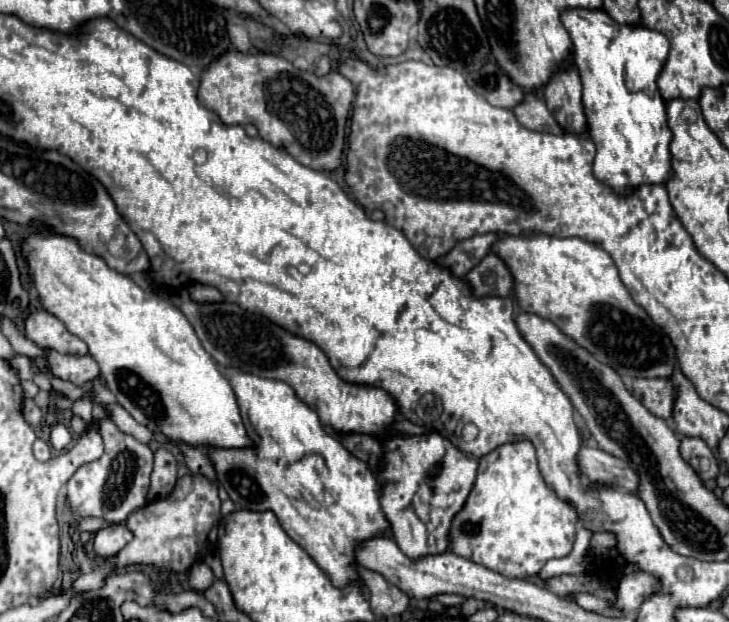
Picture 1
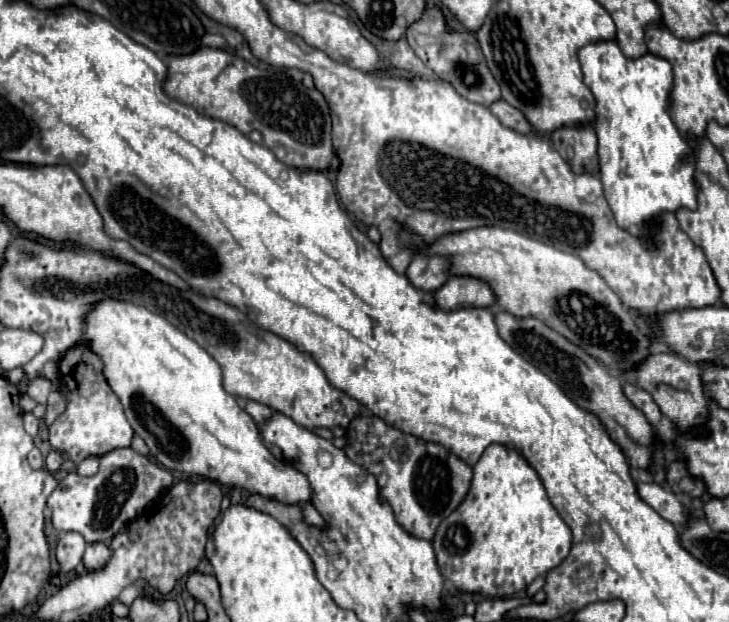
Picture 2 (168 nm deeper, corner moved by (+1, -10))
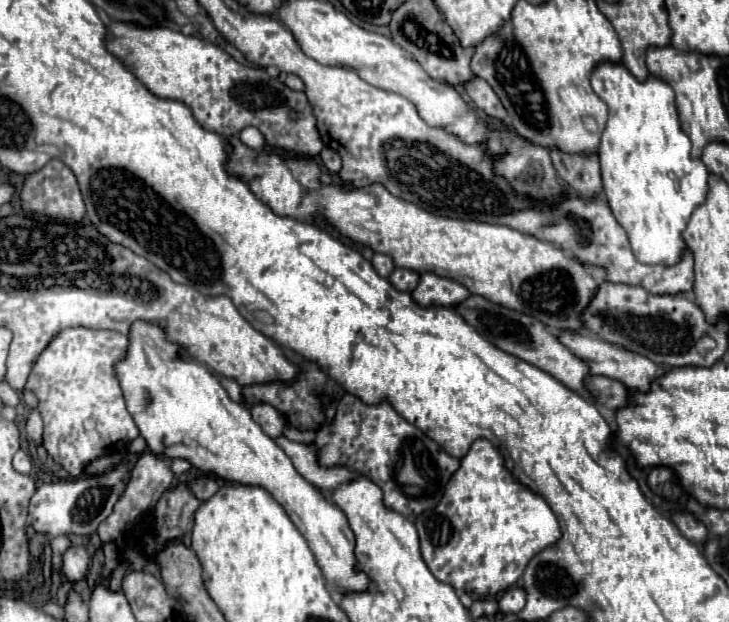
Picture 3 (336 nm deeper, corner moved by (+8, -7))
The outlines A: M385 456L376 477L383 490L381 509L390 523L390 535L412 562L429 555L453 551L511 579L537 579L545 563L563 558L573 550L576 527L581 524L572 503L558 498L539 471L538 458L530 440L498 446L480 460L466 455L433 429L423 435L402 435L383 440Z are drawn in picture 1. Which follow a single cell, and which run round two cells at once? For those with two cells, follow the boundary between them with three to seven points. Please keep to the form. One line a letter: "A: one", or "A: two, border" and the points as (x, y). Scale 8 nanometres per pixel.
A: two, border (478, 460), (476, 475), (470, 492), (461, 509), (452, 518), (449, 526), (450, 550)

